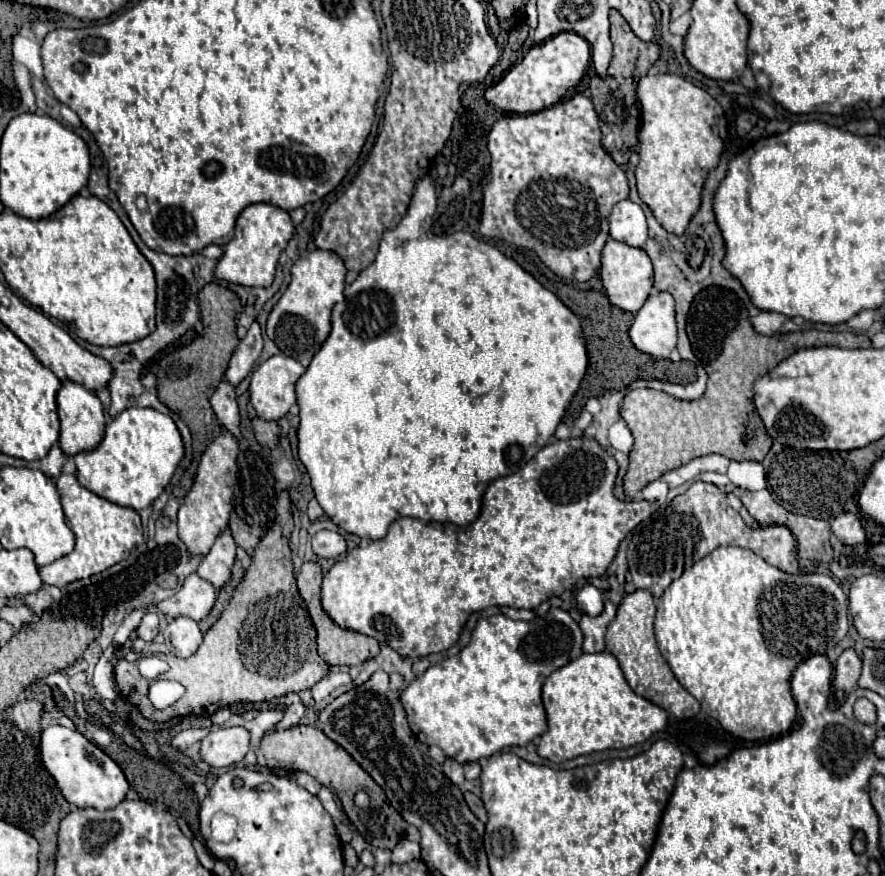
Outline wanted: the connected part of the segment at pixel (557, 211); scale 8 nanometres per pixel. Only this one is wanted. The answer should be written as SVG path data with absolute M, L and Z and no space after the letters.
M576 95L568 101L560 101L544 111L532 113L532 115L508 115L502 117L500 121L496 121L488 133L488 151L492 157L490 163L490 181L484 183L482 187L482 195L484 195L484 207L482 207L482 219L480 219L480 233L484 237L490 239L502 239L508 243L514 243L518 247L524 249L532 249L542 263L554 271L558 277L562 279L570 279L570 281L588 281L596 275L596 271L600 269L600 251L604 247L604 243L608 241L608 217L612 213L612 207L628 197L628 181L624 171L612 161L612 157L602 149L602 133L600 133L600 125L598 125L598 117L596 111L592 107L592 101L586 99L584 95Z

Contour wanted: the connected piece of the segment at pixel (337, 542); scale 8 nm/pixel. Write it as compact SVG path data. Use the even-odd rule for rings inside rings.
M318 531L312 537L312 551L318 557L338 557L346 551L346 541L336 531Z

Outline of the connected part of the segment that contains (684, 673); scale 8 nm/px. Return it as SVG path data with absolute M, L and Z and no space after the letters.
M718 547L710 555L706 555L698 563L694 563L690 569L686 569L682 573L682 577L672 581L670 587L664 591L664 595L658 599L658 611L656 611L656 621L654 621L654 633L656 633L658 649L660 649L662 657L666 659L666 663L670 665L672 673L676 675L678 683L690 695L694 695L698 699L698 703L702 705L702 709L710 717L720 721L720 725L726 731L730 731L732 735L746 739L746 741L760 741L760 739L768 741L778 737L778 735L784 735L786 731L792 728L792 723L796 719L796 701L790 693L792 671L802 661L802 655L804 655L804 659L808 659L816 653L826 653L828 647L836 645L846 635L846 631L848 631L848 597L830 575L820 575L820 573L790 575L790 573L784 573L784 571L768 565L756 553L752 553L748 549L740 549L740 547Z

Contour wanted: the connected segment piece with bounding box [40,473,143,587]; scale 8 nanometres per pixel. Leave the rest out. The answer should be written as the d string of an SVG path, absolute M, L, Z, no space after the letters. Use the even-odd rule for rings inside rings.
M62 473L60 479L56 481L56 485L58 485L60 501L64 507L66 523L76 537L76 547L72 553L40 567L40 577L44 583L62 587L70 581L96 575L96 573L124 561L130 555L130 551L143 541L141 519L132 507L120 507L120 505L114 505L114 503L90 493L88 489L78 485L78 479L74 475Z

